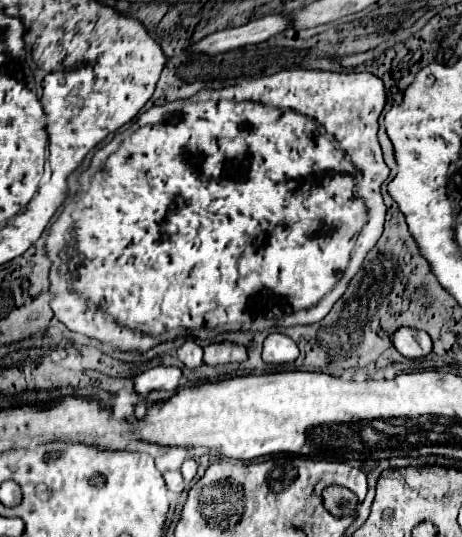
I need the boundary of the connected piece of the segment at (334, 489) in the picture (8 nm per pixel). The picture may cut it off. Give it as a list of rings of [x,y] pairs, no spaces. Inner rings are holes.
[[[329,486],[329,488],[323,492],[325,508],[327,508],[329,512],[335,512],[335,514],[339,514],[339,510],[341,510],[339,502],[345,500],[345,498],[347,498],[347,500],[357,500],[355,494],[353,494],[351,490],[343,488],[343,486]]]

